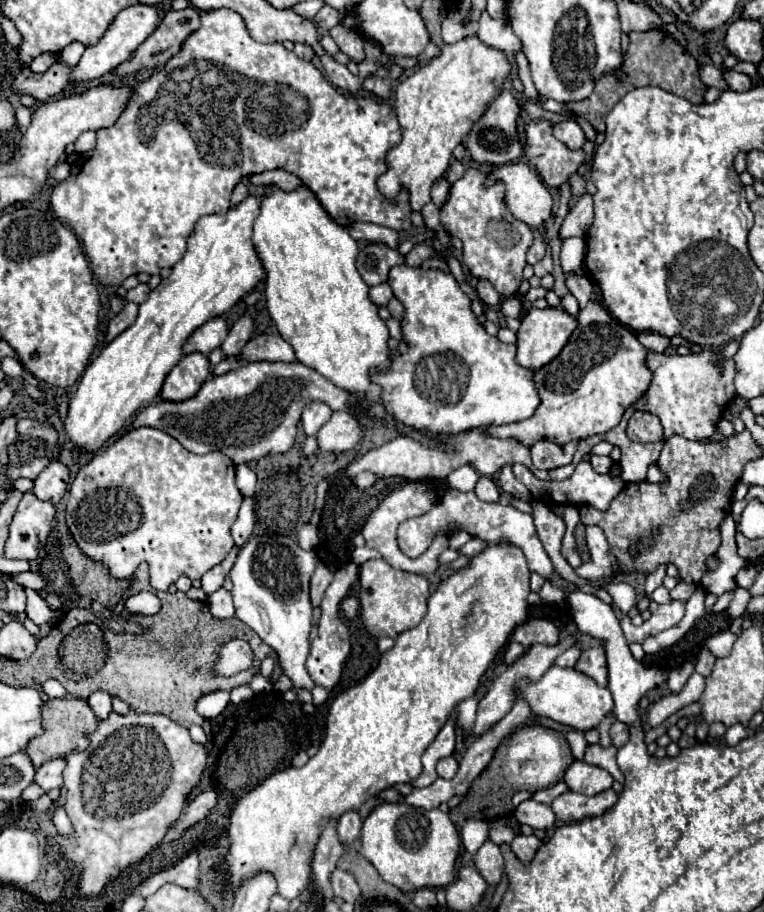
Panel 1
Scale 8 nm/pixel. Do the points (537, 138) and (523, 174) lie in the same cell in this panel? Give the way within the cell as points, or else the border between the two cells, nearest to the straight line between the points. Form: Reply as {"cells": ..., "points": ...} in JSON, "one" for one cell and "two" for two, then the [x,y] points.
{"cells":"two","points":[[529,164],[531,167],[535,168],[535,171],[540,175],[540,178],[544,181],[544,184],[553,191]]}

